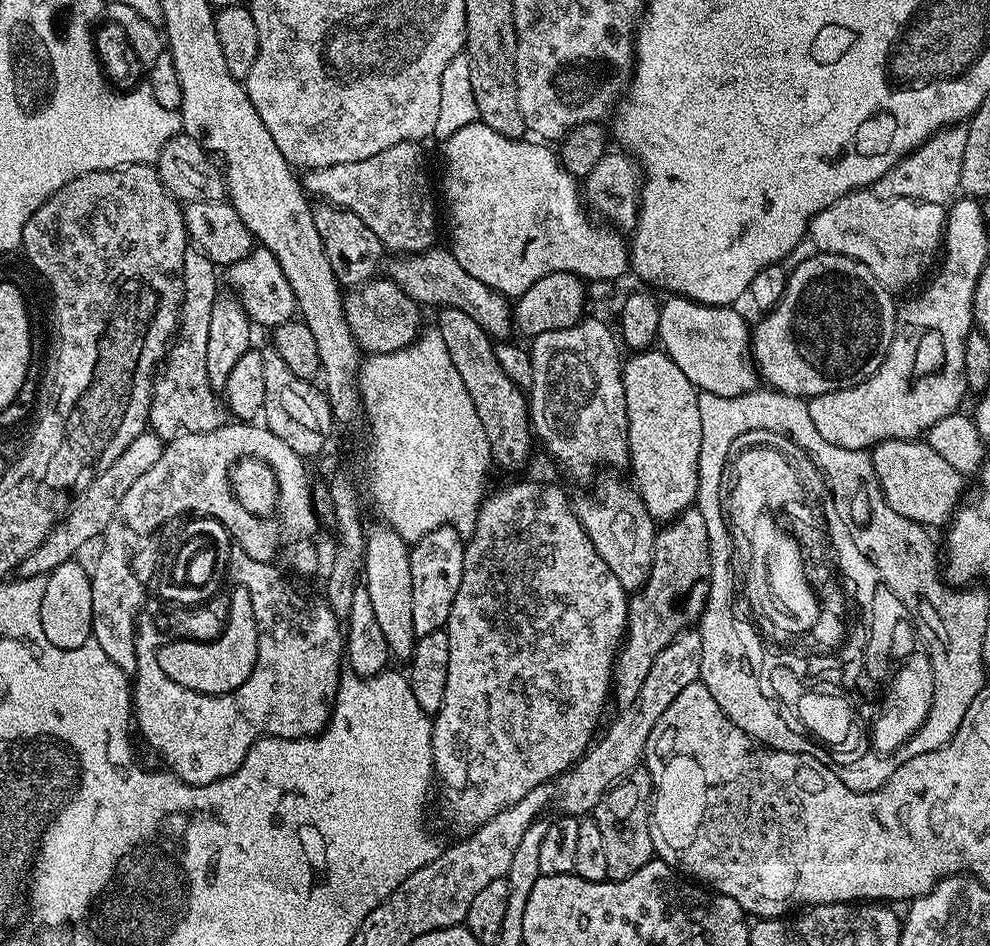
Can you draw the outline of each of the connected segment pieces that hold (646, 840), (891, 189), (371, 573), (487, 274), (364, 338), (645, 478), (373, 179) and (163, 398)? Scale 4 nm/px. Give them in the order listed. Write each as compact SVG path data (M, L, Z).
M644 766L623 776L598 802L594 819L598 822L598 831L606 845L606 870L609 880L626 878L634 874L634 870L642 870L642 866L646 866L654 858L652 835L648 829L653 804L652 775Z
M964 126L940 129L924 144L916 147L909 156L903 156L893 168L886 170L882 178L870 185L870 190L882 200L906 198L947 205L958 192L962 174L962 154L966 152L967 137L968 129Z
M369 527L364 541L364 563L362 565L362 587L370 594L376 621L386 638L386 646L393 657L408 662L415 649L413 595L414 585L410 579L410 548L393 528Z
M479 122L470 126L462 126L462 130L454 130L454 134L450 134L450 138L446 138L442 142L442 148L444 148L444 204L442 200L442 208L443 211L444 208L448 211L448 240L452 243L450 245L452 256L458 262L458 266L462 266L462 270L466 270L466 274L470 274L470 278L478 278L478 282L490 286L492 291L500 293L505 298L520 297L524 291L534 285L534 282L558 271L566 271L581 278L588 278L593 275L592 268L627 269L630 264L630 248L625 237L623 240L620 237L623 235L615 227L605 226L603 223L600 223L601 225L592 224L591 218L593 219L593 217L582 199L582 188L577 177L569 174L560 163L559 155L553 149L551 152L547 147L551 148L547 143L533 142L528 138L511 140L503 137L502 134L496 134L494 130L490 130L489 126Z
M380 279L353 287L344 297L346 322L361 349L368 354L390 354L394 350L402 350L406 345L413 344L422 331L421 305L409 298L392 279Z
M640 350L623 361L624 393L628 415L628 459L631 479L646 510L657 522L667 522L693 507L698 490L698 450L702 450L702 414L698 414L700 392L674 366L663 350Z
M417 141L398 142L394 146L390 146L390 150L382 150L382 154L373 154L371 158L362 158L362 162L346 162L338 166L326 166L325 168L314 168L305 171L302 176L304 191L309 197L315 198L317 201L332 204L336 208L345 208L354 214L358 214L358 218L362 218L362 222L366 226L370 226L370 230L374 230L374 234L378 234L378 238L384 243L385 249L392 254L419 254L428 251L437 243L436 240L436 208L438 212L438 204L432 201L432 180L428 177L428 160L424 157L424 152Z
M188 247L182 258L182 274L184 275L184 301L180 307L180 327L176 329L174 343L159 369L152 385L152 405L148 415L148 428L159 434L161 440L167 442L182 432L190 434L206 434L210 430L218 430L226 422L226 408L218 395L217 389L210 386L206 378L206 334L208 333L208 311L214 306L218 295L216 289L217 265L206 254L198 249Z

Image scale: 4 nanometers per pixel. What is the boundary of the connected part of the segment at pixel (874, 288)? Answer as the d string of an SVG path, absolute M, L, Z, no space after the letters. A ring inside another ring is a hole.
M816 252L788 273L786 290L782 298L751 329L752 358L761 381L769 389L788 396L811 398L831 396L843 388L852 388L873 376L882 366L896 333L896 310L893 293L874 278L862 262L842 254Z

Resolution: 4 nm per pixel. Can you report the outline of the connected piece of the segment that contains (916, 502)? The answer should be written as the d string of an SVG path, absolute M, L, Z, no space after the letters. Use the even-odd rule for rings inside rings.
M883 440L870 452L874 474L880 483L888 505L902 518L910 518L915 524L947 525L965 495L965 473L959 472L932 450L926 442L915 440Z

